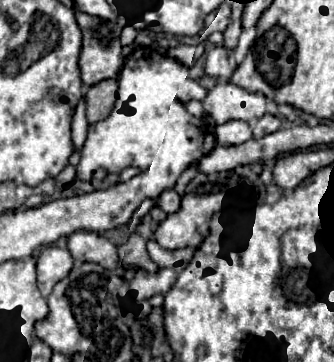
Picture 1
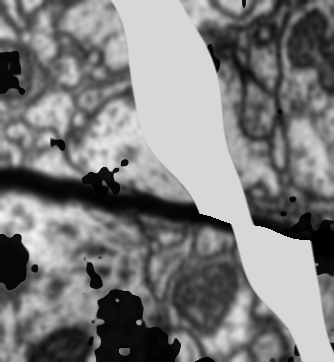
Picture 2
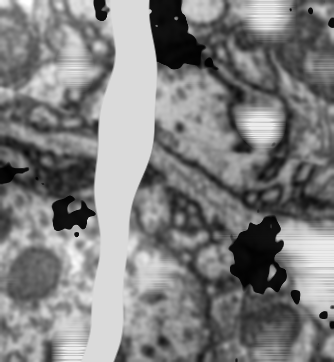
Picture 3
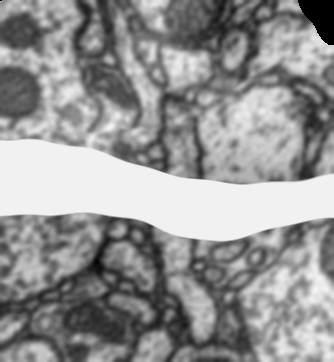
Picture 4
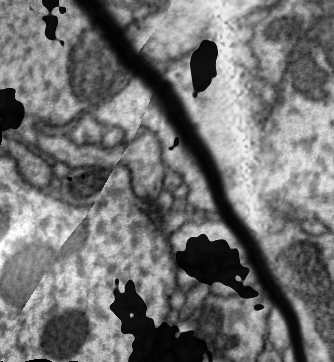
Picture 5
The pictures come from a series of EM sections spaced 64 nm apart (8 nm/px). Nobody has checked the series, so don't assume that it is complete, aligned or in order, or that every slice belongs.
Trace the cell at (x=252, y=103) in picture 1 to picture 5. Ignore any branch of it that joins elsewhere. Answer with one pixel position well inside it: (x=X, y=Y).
(x=127, y=109)

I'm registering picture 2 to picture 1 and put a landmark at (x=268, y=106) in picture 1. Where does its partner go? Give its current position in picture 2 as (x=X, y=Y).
(x=17, y=111)

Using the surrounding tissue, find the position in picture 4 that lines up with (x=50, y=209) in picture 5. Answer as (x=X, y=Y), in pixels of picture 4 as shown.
(x=66, y=67)

